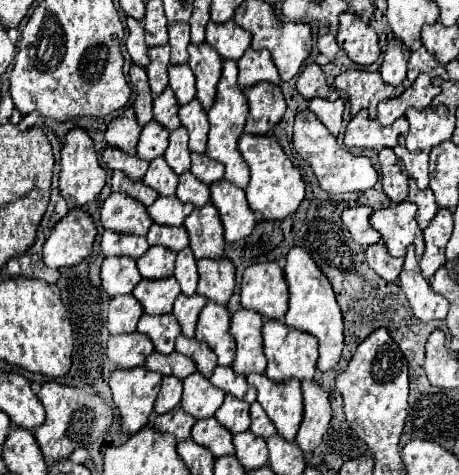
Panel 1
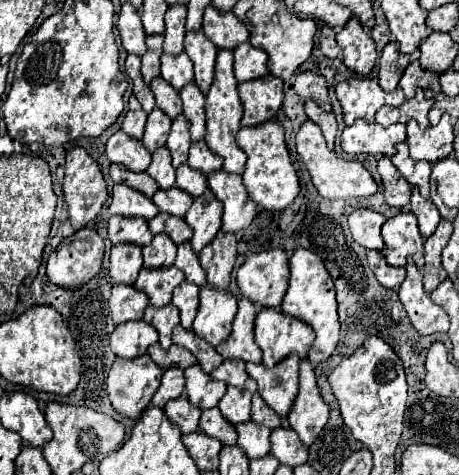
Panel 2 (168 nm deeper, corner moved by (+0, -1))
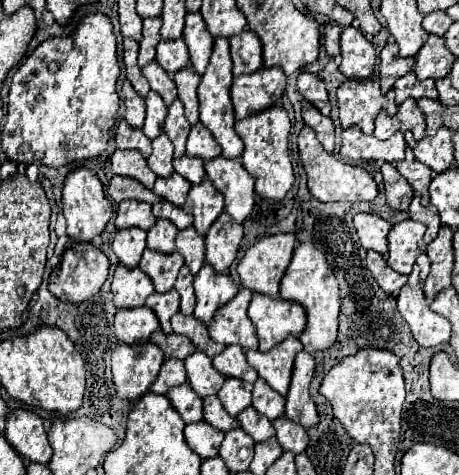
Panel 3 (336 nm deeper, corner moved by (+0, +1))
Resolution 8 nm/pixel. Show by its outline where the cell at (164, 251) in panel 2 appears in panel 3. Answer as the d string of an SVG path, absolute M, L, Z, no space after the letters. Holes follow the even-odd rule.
M158 219L152 229L148 229L148 249L160 251L160 253L174 253L174 239L176 239L176 225L168 219Z

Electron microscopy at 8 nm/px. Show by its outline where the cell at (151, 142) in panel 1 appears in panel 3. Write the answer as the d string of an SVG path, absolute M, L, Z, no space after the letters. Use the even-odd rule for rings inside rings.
M150 91L146 101L146 119L144 119L144 127L142 131L154 139L162 133L162 125L164 125L164 117L166 117L166 103L162 101L162 97L156 91Z

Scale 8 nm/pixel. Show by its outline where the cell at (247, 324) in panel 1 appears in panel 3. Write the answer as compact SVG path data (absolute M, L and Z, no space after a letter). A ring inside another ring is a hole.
M240 285L240 291L236 293L236 297L228 303L224 303L216 315L214 321L210 321L208 331L210 337L218 343L224 345L242 345L244 349L258 349L258 337L256 337L256 329L250 321L250 317L246 315L248 303L252 299L252 291L244 289Z

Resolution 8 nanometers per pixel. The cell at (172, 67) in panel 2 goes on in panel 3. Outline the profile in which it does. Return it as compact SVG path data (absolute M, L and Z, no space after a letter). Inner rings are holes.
M178 37L176 41L160 41L158 43L158 53L156 53L156 61L168 71L168 73L176 73L178 69L184 69L190 65L190 55L188 55L188 47L184 45L184 39Z

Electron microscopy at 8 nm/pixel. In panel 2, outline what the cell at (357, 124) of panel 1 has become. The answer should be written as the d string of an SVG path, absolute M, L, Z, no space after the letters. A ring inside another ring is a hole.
M356 119L354 125L342 131L342 149L346 153L382 153L394 155L396 143L406 139L406 125L390 125L382 127L378 123L366 123L364 119Z

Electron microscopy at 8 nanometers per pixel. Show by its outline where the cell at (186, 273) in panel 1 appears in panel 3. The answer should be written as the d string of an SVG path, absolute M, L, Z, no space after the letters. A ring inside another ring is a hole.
M186 227L182 231L178 231L176 237L176 251L180 255L184 255L186 265L190 267L192 275L198 273L198 269L204 265L206 257L204 257L204 235L196 233L194 227Z

